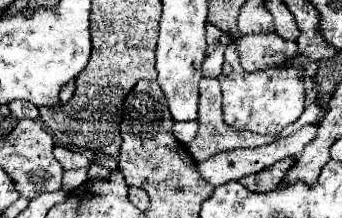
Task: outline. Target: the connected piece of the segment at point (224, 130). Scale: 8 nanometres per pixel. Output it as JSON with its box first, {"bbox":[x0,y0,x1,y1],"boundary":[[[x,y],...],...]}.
{"bbox":[187,77,275,161],"boundary":[[[203,77],[199,83],[199,135],[187,143],[187,151],[191,151],[191,157],[195,157],[195,161],[205,161],[215,153],[221,151],[229,151],[229,149],[237,149],[237,147],[259,147],[259,145],[267,145],[275,139],[265,137],[265,135],[255,135],[255,133],[247,133],[247,131],[237,131],[231,129],[223,123],[223,115],[221,115],[221,85],[217,79],[207,79]]]}

